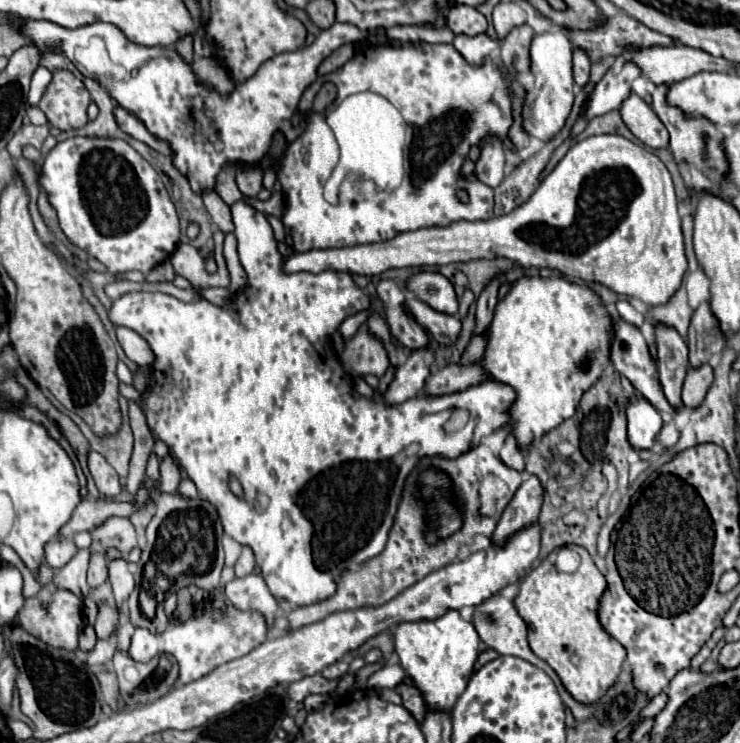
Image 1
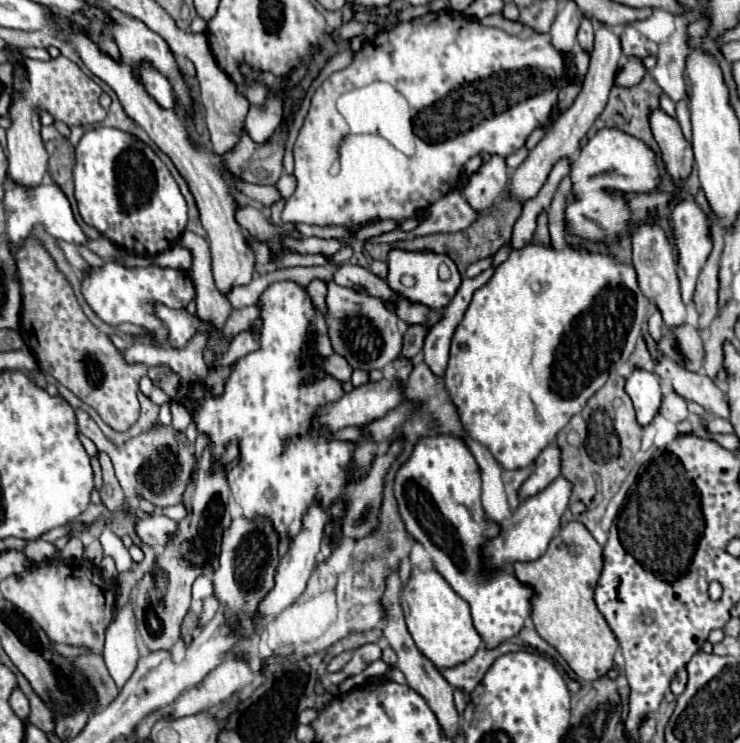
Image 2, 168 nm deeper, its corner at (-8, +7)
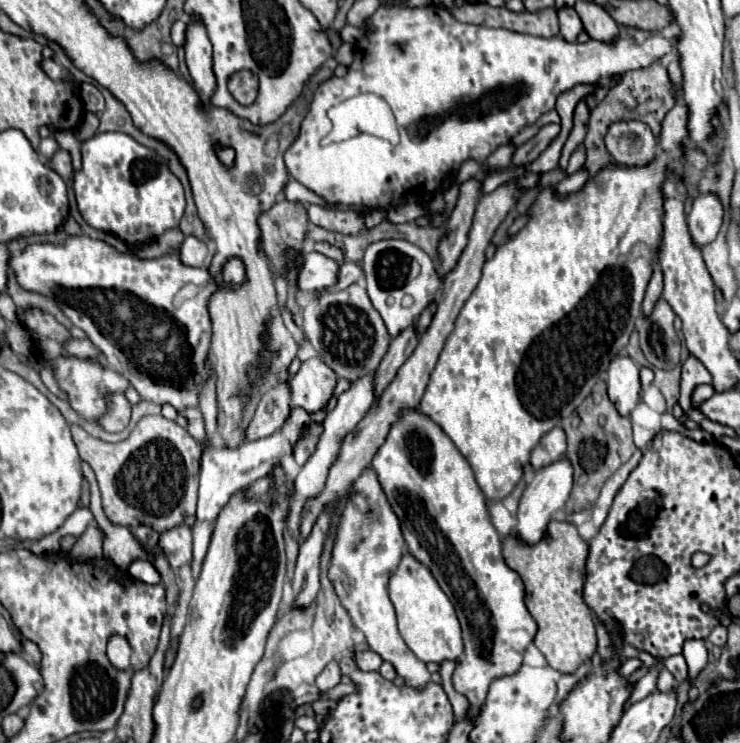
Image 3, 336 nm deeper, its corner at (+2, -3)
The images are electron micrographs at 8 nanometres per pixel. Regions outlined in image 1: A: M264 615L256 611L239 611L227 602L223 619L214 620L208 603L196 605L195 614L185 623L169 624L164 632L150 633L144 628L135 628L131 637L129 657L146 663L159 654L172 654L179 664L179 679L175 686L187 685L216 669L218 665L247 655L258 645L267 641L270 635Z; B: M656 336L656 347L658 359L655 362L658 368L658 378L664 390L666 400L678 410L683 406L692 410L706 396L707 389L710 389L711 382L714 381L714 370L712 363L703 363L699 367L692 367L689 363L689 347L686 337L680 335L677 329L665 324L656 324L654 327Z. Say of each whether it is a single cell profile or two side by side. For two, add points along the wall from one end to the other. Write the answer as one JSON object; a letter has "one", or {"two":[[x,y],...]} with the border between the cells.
{"A":"one","B":{"two":[[689,365],[681,384],[680,397],[683,405]]}}

